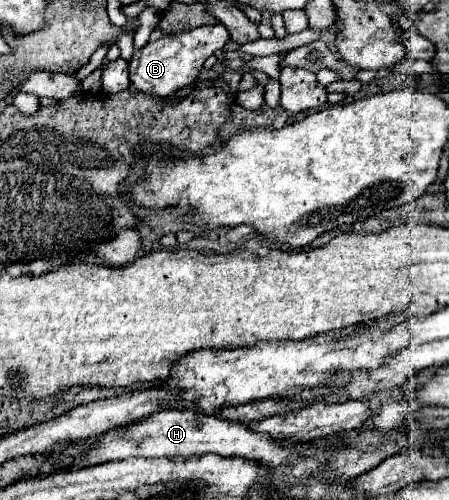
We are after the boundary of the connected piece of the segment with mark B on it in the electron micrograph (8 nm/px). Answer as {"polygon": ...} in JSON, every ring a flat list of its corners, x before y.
{"polygon":[[221,25,213,27,197,27,187,33,177,35,163,35,157,41,149,41,143,49,135,51,129,65,131,65,131,83,137,91,149,93,155,97,169,97,175,91,191,85,197,81,203,63,211,57,217,49,223,49,229,41,229,33]]}

